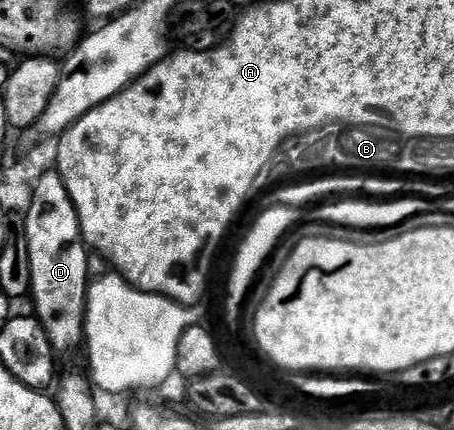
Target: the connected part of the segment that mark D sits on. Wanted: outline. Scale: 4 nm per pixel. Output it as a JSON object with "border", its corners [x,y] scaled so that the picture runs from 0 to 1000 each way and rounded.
{"border":[[[93,395],[73,419],[66,477],[51,500],[59,598],[68,607],[64,686],[84,751],[104,774],[119,819],[176,809],[187,774],[187,691],[196,681],[198,586],[178,551],[165,477],[123,395]]]}

